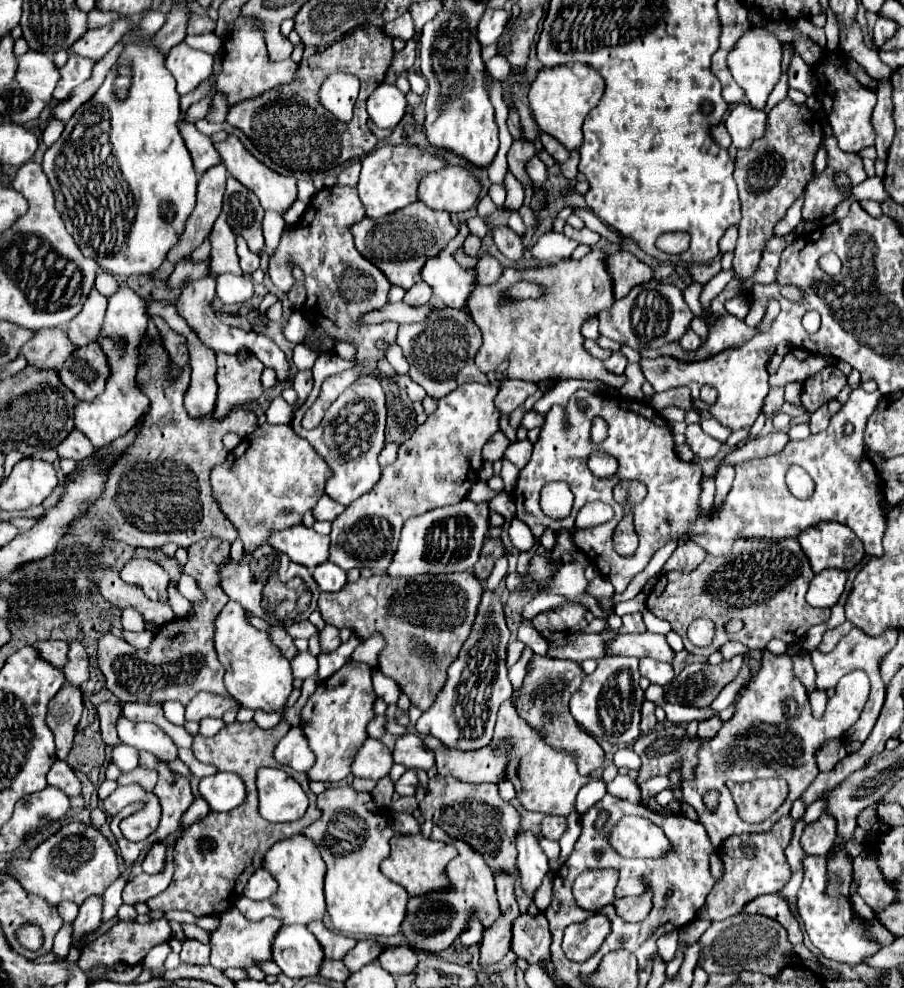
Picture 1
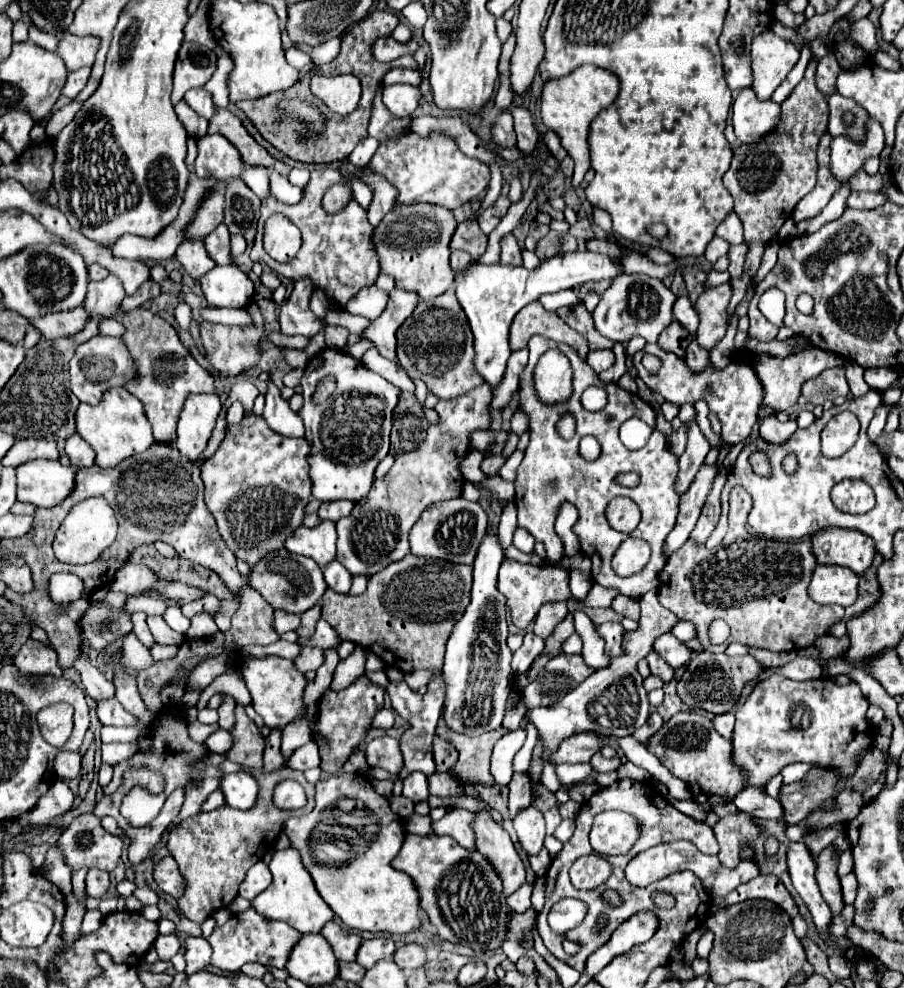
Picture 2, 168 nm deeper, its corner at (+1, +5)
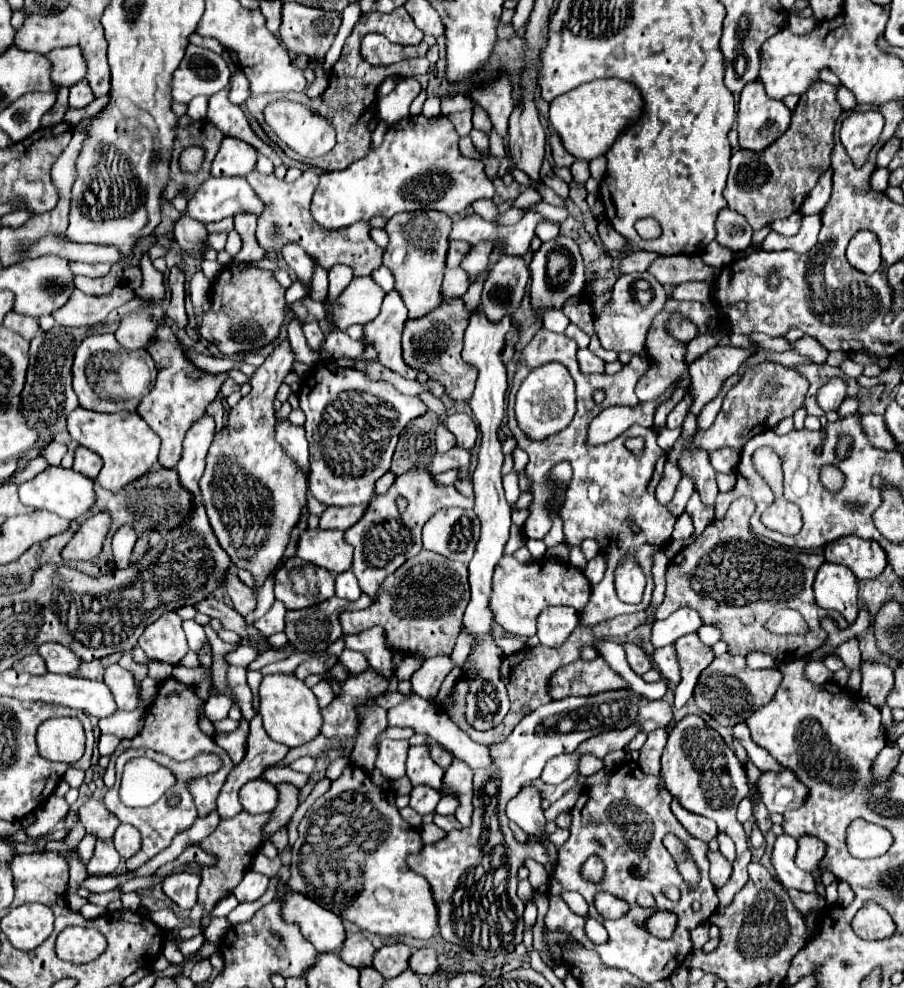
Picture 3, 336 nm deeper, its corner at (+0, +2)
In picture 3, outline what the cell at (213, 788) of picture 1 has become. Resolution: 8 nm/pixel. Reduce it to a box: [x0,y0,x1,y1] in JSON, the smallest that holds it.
[239,778,277,814]

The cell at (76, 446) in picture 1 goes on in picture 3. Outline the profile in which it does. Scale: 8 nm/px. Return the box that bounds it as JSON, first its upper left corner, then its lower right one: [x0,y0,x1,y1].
[73,446,103,478]

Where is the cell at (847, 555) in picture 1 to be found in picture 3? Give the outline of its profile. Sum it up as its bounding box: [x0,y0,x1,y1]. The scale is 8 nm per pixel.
[825,536,887,580]

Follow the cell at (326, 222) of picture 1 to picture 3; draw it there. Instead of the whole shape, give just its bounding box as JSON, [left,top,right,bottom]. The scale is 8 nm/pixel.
[247,170,383,276]

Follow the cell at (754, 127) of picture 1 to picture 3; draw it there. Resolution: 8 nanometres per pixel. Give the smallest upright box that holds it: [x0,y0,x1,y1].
[737,80,791,152]

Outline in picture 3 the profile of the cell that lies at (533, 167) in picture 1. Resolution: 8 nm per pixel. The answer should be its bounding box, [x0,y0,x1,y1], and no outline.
[473,106,493,136]

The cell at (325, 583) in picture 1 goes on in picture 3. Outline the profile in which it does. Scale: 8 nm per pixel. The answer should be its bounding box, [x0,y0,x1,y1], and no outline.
[335,570,361,600]

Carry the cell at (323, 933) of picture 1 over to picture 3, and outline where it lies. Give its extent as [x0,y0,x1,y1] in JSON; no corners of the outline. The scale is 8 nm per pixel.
[339,932,375,968]

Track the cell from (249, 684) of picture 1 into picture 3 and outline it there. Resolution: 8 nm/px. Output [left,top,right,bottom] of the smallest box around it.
[259,674,323,748]

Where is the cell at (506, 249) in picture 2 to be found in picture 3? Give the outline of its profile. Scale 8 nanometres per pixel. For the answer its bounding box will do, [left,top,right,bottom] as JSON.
[481,256,529,322]

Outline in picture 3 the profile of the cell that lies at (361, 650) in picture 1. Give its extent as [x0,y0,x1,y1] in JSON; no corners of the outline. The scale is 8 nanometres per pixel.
[311,680,335,708]

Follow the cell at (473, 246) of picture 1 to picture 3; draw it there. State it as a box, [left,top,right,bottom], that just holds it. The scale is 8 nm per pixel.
[443,266,471,298]

